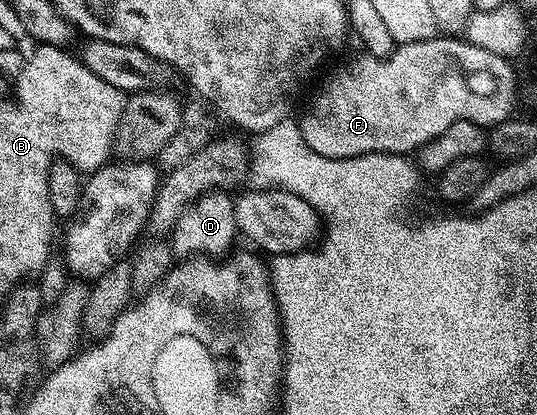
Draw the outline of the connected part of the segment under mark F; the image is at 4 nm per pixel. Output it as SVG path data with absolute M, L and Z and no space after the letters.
M439 34L430 40L421 42L409 42L393 48L392 52L386 57L375 57L368 54L355 56L348 64L343 64L323 85L319 88L319 93L311 100L311 112L307 112L303 117L298 117L298 124L302 127L303 137L309 146L317 154L325 158L353 158L354 156L364 156L374 152L397 152L400 154L411 154L421 148L428 141L436 139L438 135L445 133L447 127L452 126L453 122L468 120L480 126L494 126L502 120L512 119L515 108L515 92L517 96L517 72L513 67L512 61L505 56L498 56L481 46L469 43L465 38L452 38L447 34Z

